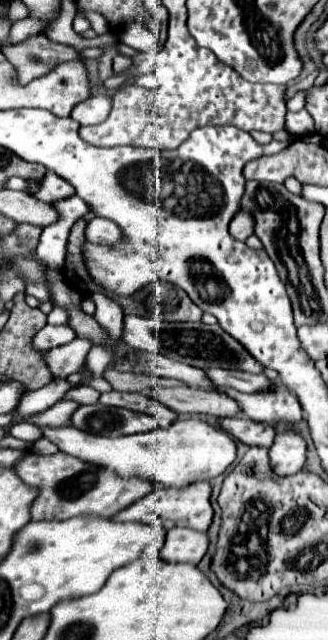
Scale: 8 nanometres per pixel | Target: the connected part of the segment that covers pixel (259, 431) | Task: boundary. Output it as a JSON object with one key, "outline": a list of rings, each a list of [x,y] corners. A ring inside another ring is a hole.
{"outline":[[[232,417],[218,419],[220,427],[230,433],[234,439],[250,445],[250,447],[270,447],[274,441],[274,427],[264,423],[254,423],[248,417]]]}

